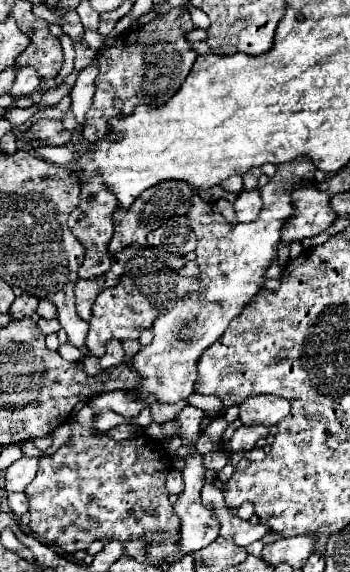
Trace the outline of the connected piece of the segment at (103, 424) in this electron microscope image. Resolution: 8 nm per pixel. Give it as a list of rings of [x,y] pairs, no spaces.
[[[105,409],[105,411],[101,411],[101,413],[95,415],[93,429],[101,431],[101,433],[107,433],[111,427],[115,427],[115,425],[119,425],[119,423],[125,423],[125,421],[127,421],[125,417],[121,417],[121,415],[117,415],[117,413]]]

